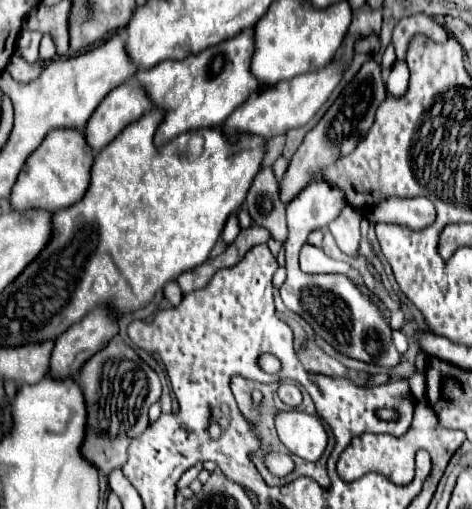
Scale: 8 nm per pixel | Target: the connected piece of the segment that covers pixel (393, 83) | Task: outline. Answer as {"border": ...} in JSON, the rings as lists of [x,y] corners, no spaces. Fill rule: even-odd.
{"border":[[[395,60],[393,68],[391,68],[391,74],[387,78],[387,94],[405,94],[407,90],[407,80],[409,80],[409,68],[405,64],[405,60]]]}

